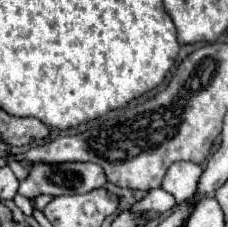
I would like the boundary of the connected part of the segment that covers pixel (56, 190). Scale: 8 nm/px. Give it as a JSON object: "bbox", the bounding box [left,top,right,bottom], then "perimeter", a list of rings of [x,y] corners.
{"bbox":[19,162,107,198],"perimeter":[[[67,162],[67,164],[33,164],[29,178],[21,182],[19,194],[35,198],[39,194],[85,194],[107,184],[105,172],[93,162]]]}

